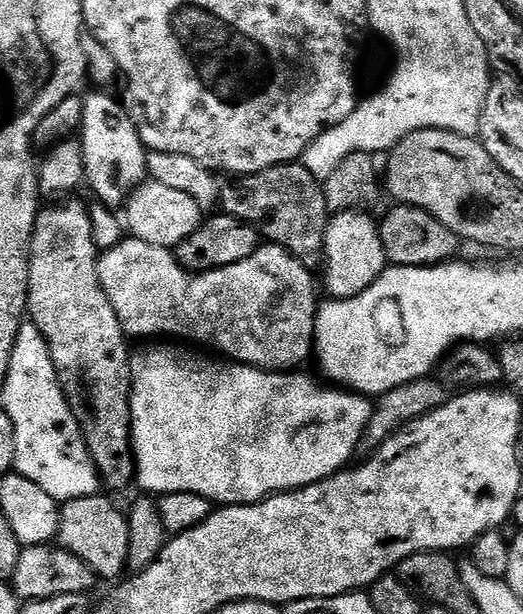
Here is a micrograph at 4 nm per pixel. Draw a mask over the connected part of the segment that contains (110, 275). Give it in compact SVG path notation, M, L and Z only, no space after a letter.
M127 236L115 247L100 253L99 283L128 339L184 338L187 342L208 346L211 349L208 351L218 352L224 359L240 362L242 366L291 372L302 367L299 365L313 352L317 313L315 282L303 266L306 265L282 246L263 244L253 252L253 256L237 264L192 272L176 260L170 249Z

